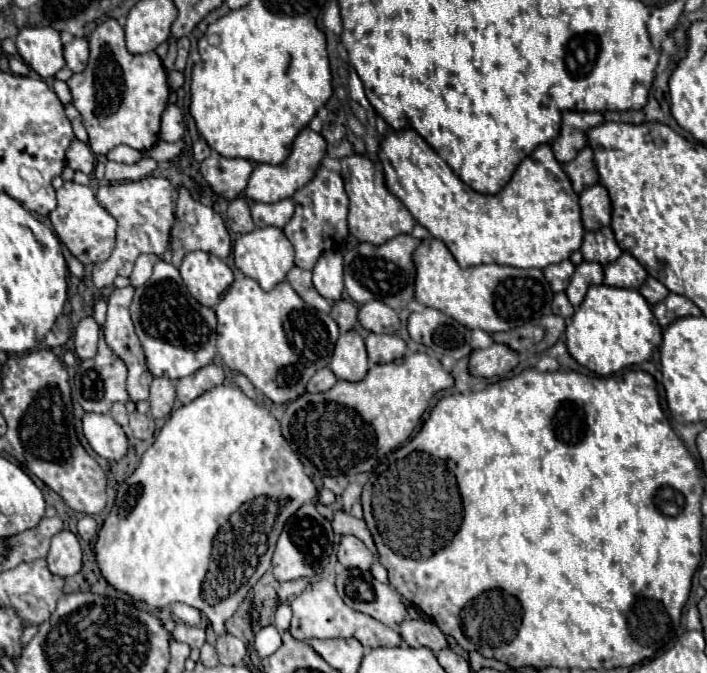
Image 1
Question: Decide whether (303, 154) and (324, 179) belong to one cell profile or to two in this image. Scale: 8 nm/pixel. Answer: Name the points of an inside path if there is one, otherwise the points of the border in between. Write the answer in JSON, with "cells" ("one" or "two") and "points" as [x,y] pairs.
{"cells":"two","points":[[292,199],[293,194],[299,188],[302,188],[313,179],[321,165]]}

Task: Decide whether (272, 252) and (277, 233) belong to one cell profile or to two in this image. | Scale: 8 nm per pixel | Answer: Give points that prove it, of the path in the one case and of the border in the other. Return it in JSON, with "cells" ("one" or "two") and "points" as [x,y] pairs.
{"cells":"one","points":[[271,242]]}

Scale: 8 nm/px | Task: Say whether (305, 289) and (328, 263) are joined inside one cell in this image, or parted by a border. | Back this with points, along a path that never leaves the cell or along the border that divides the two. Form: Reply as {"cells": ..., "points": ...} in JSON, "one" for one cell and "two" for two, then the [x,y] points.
{"cells":"two","points":[[312,271],[313,286],[315,286],[317,292],[319,292],[319,294],[321,294],[321,296],[323,296],[325,300],[328,300],[332,303]]}

